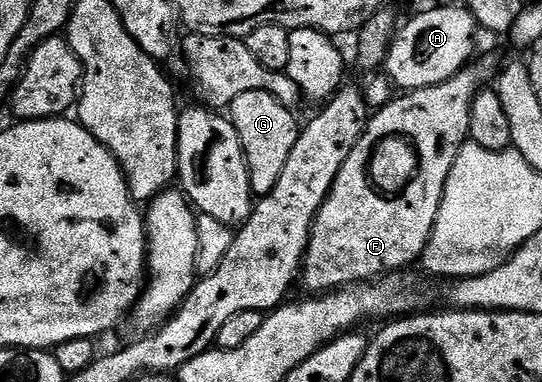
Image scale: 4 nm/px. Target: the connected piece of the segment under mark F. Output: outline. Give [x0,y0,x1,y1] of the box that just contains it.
[301,56,497,294]

